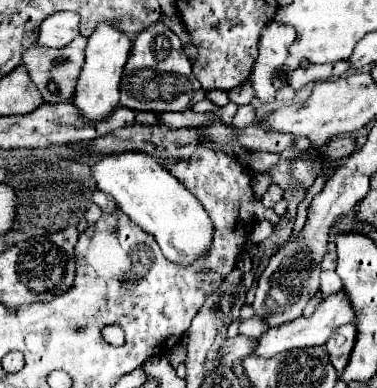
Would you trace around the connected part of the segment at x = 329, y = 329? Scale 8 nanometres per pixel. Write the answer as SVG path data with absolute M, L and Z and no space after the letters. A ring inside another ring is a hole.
M337 292L333 296L323 298L317 306L315 312L309 318L297 318L295 322L289 322L287 326L279 326L279 328L271 328L269 332L265 332L259 338L259 346L255 348L255 356L263 356L263 358L271 358L279 352L287 352L293 348L309 348L309 346L323 346L327 342L327 338L343 324L351 324L357 320L357 312L351 306L349 298L345 292Z

